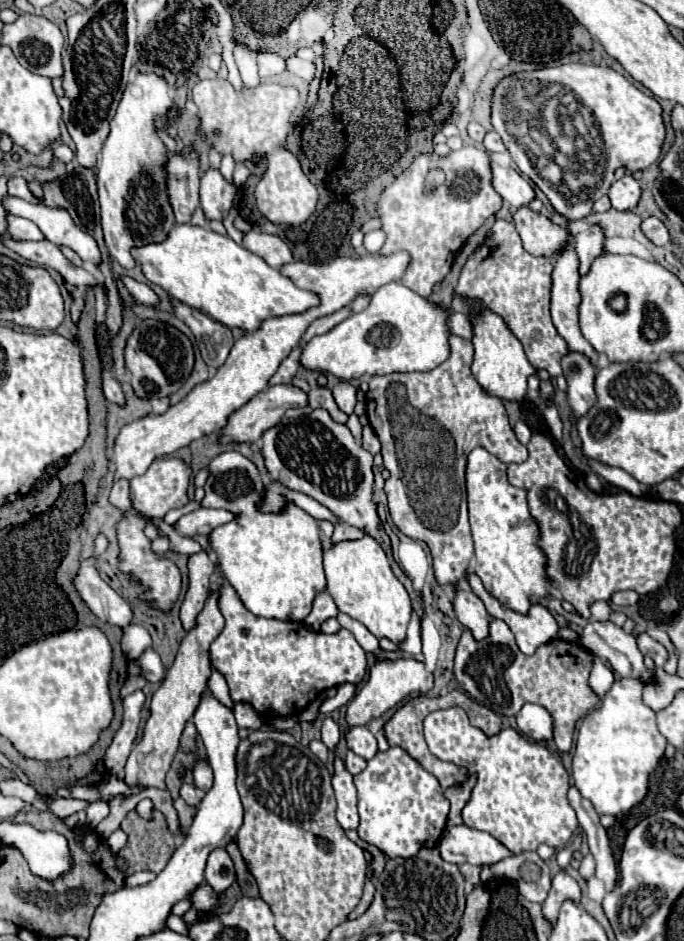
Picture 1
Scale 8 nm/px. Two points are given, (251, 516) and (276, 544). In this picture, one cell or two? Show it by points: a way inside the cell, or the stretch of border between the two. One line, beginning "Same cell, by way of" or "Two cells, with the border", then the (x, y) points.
Same cell, by way of (266, 531)

